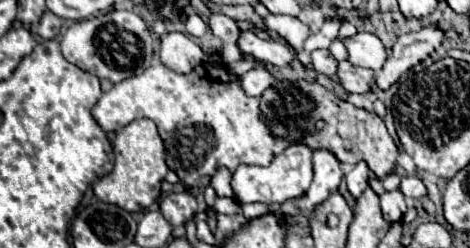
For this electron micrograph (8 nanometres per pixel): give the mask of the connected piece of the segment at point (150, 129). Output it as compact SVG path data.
M137 119L117 131L113 141L115 153L115 167L109 175L93 183L95 195L103 203L117 205L129 213L145 211L153 205L153 201L161 195L161 181L167 173L165 165L165 147L157 133L157 125L151 119Z

